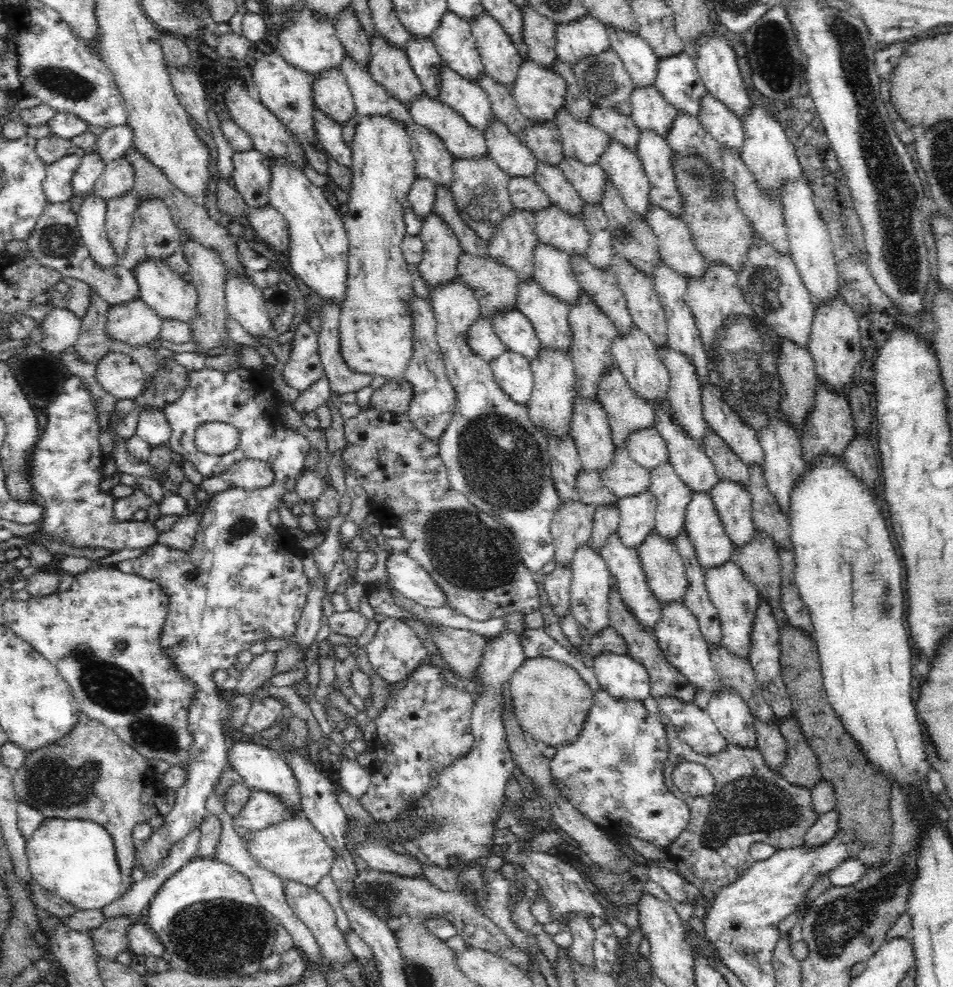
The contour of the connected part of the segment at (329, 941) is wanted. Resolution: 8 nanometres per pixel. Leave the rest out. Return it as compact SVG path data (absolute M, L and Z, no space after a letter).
M284 880L283 882L288 906L294 911L296 917L312 931L316 944L320 946L322 956L339 967L352 962L356 956L347 945L341 928L336 924L334 907L328 902L327 898L318 893L316 888L310 888L300 884L300 882L294 880Z

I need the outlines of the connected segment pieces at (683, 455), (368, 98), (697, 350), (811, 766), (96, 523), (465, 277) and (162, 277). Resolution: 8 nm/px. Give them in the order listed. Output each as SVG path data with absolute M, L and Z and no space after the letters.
M667 399L664 403L659 403L654 406L654 424L658 433L662 435L662 439L666 441L666 447L668 447L669 463L674 467L676 474L680 477L680 480L690 490L694 492L703 492L709 494L710 490L714 488L714 484L718 484L718 475L715 471L715 466L710 460L710 457L705 452L705 447L702 442L698 444L695 440L692 440L679 426L675 423L673 414L670 411L670 402Z
M347 54L340 68L353 94L358 116L387 116L406 128L415 124L409 109L378 84L368 68L354 62Z
M663 261L655 269L653 276L650 277L653 280L655 291L660 299L661 305L665 310L665 317L668 327L668 344L676 352L681 352L694 366L698 380L701 382L701 386L706 386L709 380L709 368L708 368L708 355L703 347L703 342L699 338L699 330L696 326L694 315L691 308L686 304L684 295L687 291L687 278L678 275L673 269L670 269L670 265L666 265Z
M792 714L781 719L780 729L786 740L787 758L779 772L788 782L811 791L823 780L818 757L808 747L798 721Z
M72 375L48 406L46 429L28 456L30 485L35 496L30 503L42 505L42 525L36 532L60 536L60 542L78 548L115 551L124 548L146 549L158 538L156 527L147 520L117 520L113 516L116 498L98 488L102 482L102 468L106 466L100 435L95 402L80 378Z
M462 252L458 258L457 277L462 280L464 285L468 285L475 291L474 296L481 308L479 316L492 319L492 316L498 314L498 310L517 308L516 294L518 294L518 280L520 278L516 272L510 271L510 268L494 261L491 256L480 258Z
M146 260L132 272L139 285L140 298L163 320L179 320L190 323L196 318L196 308L198 308L196 287L174 273L166 261Z

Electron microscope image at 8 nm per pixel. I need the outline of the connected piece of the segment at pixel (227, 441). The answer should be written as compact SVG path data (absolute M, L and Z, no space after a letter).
M204 423L194 432L194 442L206 454L230 454L238 446L238 429L226 423Z

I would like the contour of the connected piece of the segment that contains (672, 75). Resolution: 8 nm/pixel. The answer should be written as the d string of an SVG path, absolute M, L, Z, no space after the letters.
M684 51L676 56L658 58L655 87L667 104L698 118L700 100L707 88L700 78L695 61Z

